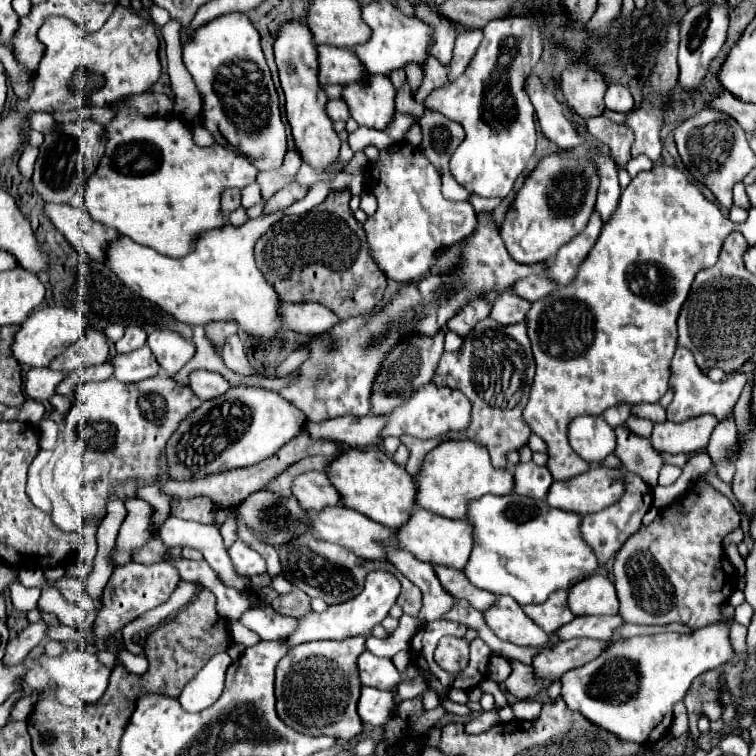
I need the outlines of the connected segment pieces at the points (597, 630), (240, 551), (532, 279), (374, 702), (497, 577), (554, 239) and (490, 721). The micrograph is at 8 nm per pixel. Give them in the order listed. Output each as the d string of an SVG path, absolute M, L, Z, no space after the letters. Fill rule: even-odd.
M576 616L572 622L556 630L556 636L560 640L570 640L576 636L608 640L608 638L614 638L614 630L622 624L624 622L620 616Z
M236 540L230 548L228 548L228 556L232 558L232 566L234 570L244 576L244 578L250 578L254 574L262 574L266 572L266 562L264 558L254 552L252 548L248 548L244 542Z
M528 276L520 282L514 284L514 292L528 300L528 302L536 302L538 298L546 298L548 294L552 294L552 290L556 290L558 284L554 284L548 276Z
M362 686L358 700L358 714L362 722L382 726L392 718L392 712L394 712L394 696L388 690L372 690L370 686Z
M488 494L468 504L466 518L474 526L474 548L462 572L474 586L512 596L520 606L542 604L554 590L568 590L598 566L580 536L582 516L550 508L546 500Z
M558 150L544 156L526 176L500 226L500 236L508 254L520 264L534 264L554 258L560 246L568 244L588 224L588 218L596 206L598 186L600 174L592 158L574 160L568 156L568 150Z
M482 712L482 714L476 714L466 726L464 730L468 730L468 734L480 734L492 726L498 724L498 714L496 712Z

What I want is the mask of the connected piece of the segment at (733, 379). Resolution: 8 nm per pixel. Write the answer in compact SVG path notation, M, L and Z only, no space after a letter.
M676 348L676 354L670 364L670 384L674 390L674 398L666 408L670 422L684 422L688 418L702 416L702 414L712 414L718 418L718 422L722 422L734 416L734 404L738 402L740 392L746 384L746 374L736 372L722 382L712 382L696 364L692 364L692 352L688 352L686 348Z

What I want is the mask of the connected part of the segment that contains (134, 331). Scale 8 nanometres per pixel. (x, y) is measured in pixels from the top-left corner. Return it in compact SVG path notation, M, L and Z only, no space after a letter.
M130 324L130 326L126 326L124 336L114 346L116 346L118 354L126 354L126 352L132 352L136 348L142 348L144 344L146 344L146 332L140 326Z

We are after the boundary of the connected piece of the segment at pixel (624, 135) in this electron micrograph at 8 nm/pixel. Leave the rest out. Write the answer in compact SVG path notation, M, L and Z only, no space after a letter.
M604 114L588 118L586 126L588 126L588 132L596 140L610 146L610 152L612 152L612 158L614 158L616 164L624 166L630 160L630 146L634 142L632 128L628 128L626 124L612 122Z

